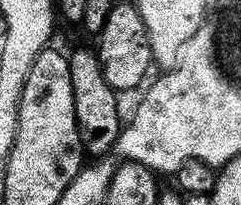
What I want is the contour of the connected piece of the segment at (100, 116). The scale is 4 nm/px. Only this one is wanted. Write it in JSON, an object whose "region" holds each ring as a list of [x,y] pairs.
{"region":[[[78,47],[68,55],[68,73],[72,73],[72,105],[76,105],[76,125],[80,133],[83,152],[90,157],[106,157],[115,150],[118,135],[124,126],[124,115],[118,108],[119,92],[104,81],[97,50]]]}

